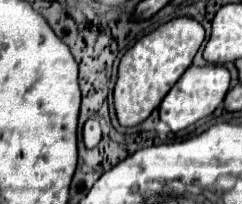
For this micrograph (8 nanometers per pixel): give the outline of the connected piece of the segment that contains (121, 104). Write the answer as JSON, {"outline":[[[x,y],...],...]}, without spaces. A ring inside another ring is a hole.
{"outline":[[[174,18],[150,34],[142,36],[120,60],[118,80],[114,86],[114,110],[122,126],[136,126],[144,122],[162,102],[168,90],[178,82],[184,70],[192,64],[200,44],[204,42],[204,28],[194,18]]]}

